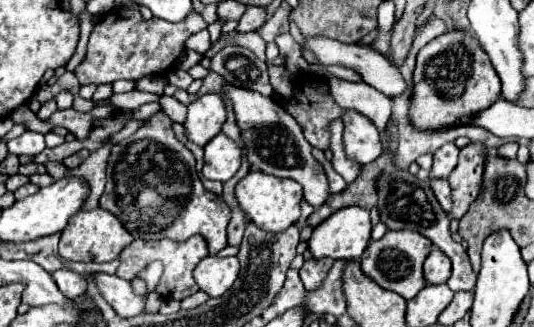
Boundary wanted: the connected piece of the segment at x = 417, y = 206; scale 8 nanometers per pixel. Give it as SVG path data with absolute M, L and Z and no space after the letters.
M386 166L384 172L376 178L376 190L378 190L378 212L380 220L388 226L388 230L414 230L422 236L430 238L434 246L438 246L450 260L452 260L452 276L448 280L450 290L454 292L472 292L476 284L476 274L470 266L466 250L452 240L450 236L450 218L440 208L438 200L434 198L434 192L430 188L428 180L418 180L414 174L406 170L394 170L392 166Z

